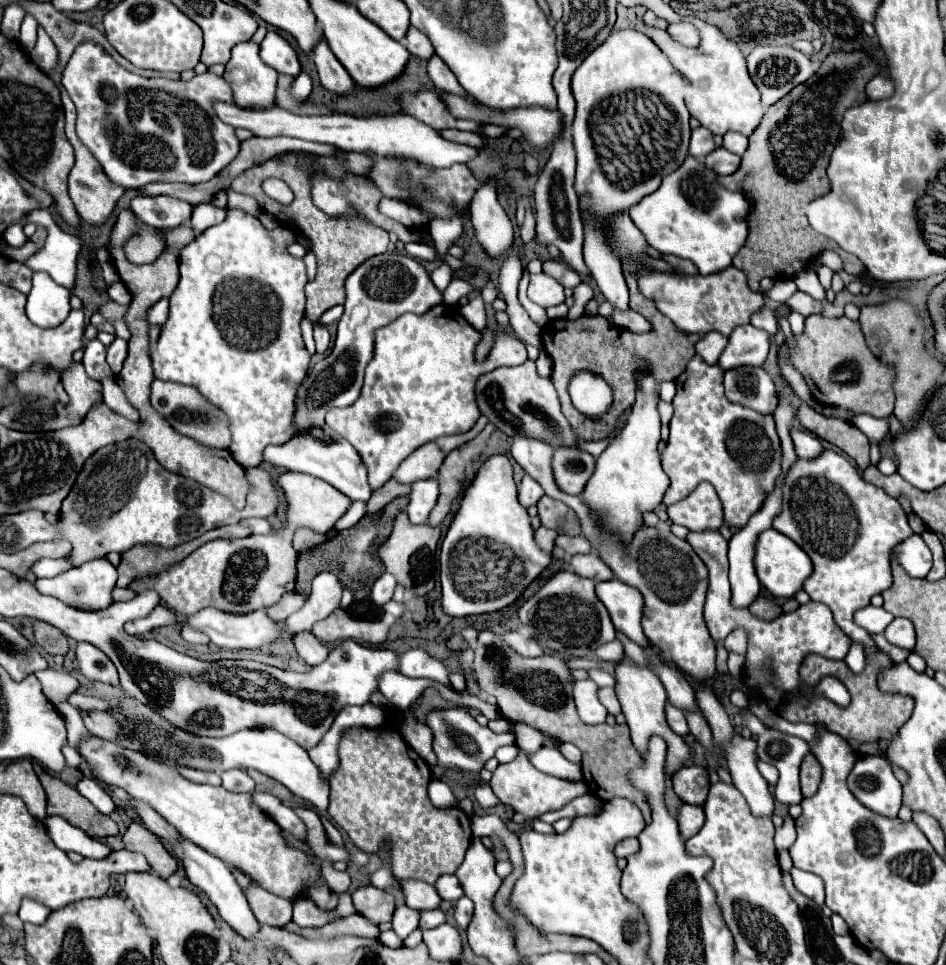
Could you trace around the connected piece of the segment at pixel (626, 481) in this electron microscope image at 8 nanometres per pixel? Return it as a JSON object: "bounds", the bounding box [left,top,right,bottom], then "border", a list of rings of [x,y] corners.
{"bounds":[580,365,670,541],"border":[[[648,365],[636,373],[638,389],[636,403],[628,423],[620,435],[616,435],[604,453],[596,459],[596,471],[590,477],[584,493],[580,495],[596,513],[596,517],[622,541],[630,541],[632,533],[642,525],[642,513],[652,511],[662,503],[662,497],[670,485],[668,475],[660,467],[658,443],[660,443],[660,413],[658,413],[658,387],[660,381],[648,371]]]}

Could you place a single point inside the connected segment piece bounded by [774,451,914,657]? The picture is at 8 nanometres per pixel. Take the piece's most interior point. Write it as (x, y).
(848, 527)

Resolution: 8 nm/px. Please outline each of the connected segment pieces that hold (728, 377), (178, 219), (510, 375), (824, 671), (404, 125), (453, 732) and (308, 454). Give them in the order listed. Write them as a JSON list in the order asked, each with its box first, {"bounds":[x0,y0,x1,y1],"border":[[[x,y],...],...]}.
[{"bounds":[724,367,778,415],"border":[[[736,367],[724,375],[726,397],[758,413],[772,415],[778,405],[778,393],[772,377],[762,367]]]},{"bounds":[130,195,194,231],"border":[[[138,195],[132,199],[130,209],[148,227],[166,231],[188,223],[192,217],[194,205],[170,195],[160,195],[160,197]]]},{"bounds":[476,361,578,449],"border":[[[526,361],[516,367],[500,367],[482,375],[476,383],[478,405],[482,415],[490,419],[502,433],[528,435],[532,439],[544,439],[552,449],[556,447],[574,447],[578,449],[578,435],[572,431],[572,425],[566,421],[560,409],[558,393],[550,377],[540,377],[534,361]]]},{"bounds":[778,653,914,757],"border":[[[880,653],[872,659],[868,659],[864,673],[856,675],[850,671],[850,667],[844,661],[836,661],[836,659],[826,659],[820,655],[808,655],[802,661],[800,667],[800,677],[806,685],[816,685],[822,677],[826,675],[834,675],[838,677],[850,691],[852,701],[848,707],[840,707],[836,703],[832,703],[830,699],[824,697],[810,697],[810,705],[808,707],[800,707],[800,705],[780,705],[778,707],[778,715],[788,719],[788,721],[804,721],[804,723],[824,723],[828,727],[828,731],[838,733],[840,737],[844,737],[852,749],[860,755],[884,755],[886,757],[886,745],[888,741],[896,735],[896,731],[902,727],[902,723],[910,717],[912,709],[914,709],[914,701],[912,697],[906,695],[886,695],[878,689],[876,685],[876,675],[880,667],[888,667],[890,665],[890,657],[886,653]]]},{"bounds":[216,103,478,169],"border":[[[216,103],[216,113],[224,123],[250,129],[258,137],[278,137],[278,135],[300,137],[306,141],[328,143],[338,149],[344,149],[344,151],[360,151],[360,153],[368,151],[378,157],[412,159],[412,161],[428,165],[432,169],[452,167],[454,163],[468,163],[478,153],[478,149],[474,149],[474,147],[442,139],[440,131],[436,131],[434,127],[428,127],[426,123],[420,123],[416,117],[402,115],[402,113],[372,115],[372,117],[352,117],[352,115],[306,117],[306,115],[294,115],[294,113],[278,109],[278,107],[272,107],[266,111],[252,111],[252,109],[240,109],[240,107],[228,105],[228,103]]]},{"bounds":[426,709,516,779],"border":[[[446,709],[446,711],[432,711],[426,717],[426,725],[434,733],[434,753],[438,757],[438,765],[434,769],[434,777],[442,779],[444,773],[450,767],[456,767],[466,773],[480,773],[484,769],[484,763],[494,757],[496,749],[502,745],[512,745],[516,741],[514,733],[494,733],[488,727],[482,727],[476,723],[472,715],[464,709]]]},{"bounds":[264,423,372,501],"border":[[[326,423],[322,427],[312,427],[310,431],[298,433],[284,445],[270,445],[264,451],[264,461],[284,467],[286,471],[302,471],[314,477],[320,477],[334,485],[338,491],[348,495],[352,501],[368,501],[372,489],[368,487],[368,471],[360,453],[336,431],[332,431]]]}]

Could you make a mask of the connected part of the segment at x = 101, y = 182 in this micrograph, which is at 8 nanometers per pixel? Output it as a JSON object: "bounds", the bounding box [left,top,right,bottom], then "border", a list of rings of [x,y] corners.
{"bounds":[64,91,126,225],"border":[[[64,91],[64,113],[66,113],[66,137],[68,137],[68,141],[72,143],[72,147],[76,151],[76,165],[74,165],[74,169],[70,173],[70,179],[68,179],[70,197],[72,197],[74,205],[76,205],[76,211],[78,211],[78,215],[80,215],[82,221],[86,221],[90,225],[102,225],[108,219],[108,215],[112,213],[116,201],[120,199],[120,195],[126,189],[120,187],[120,185],[116,185],[116,183],[112,183],[104,175],[104,171],[102,171],[100,163],[94,159],[94,155],[80,143],[80,139],[76,135],[76,129],[74,129],[74,125],[76,125],[76,107],[74,107],[72,99],[68,99],[66,91]]]}

